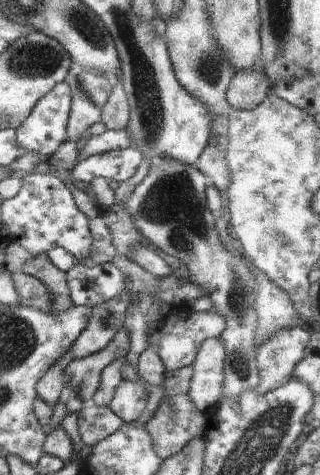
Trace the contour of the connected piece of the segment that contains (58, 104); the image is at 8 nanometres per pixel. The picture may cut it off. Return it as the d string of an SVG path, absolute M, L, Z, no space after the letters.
M63 81L57 83L51 92L42 96L37 104L31 109L29 116L16 128L16 141L24 151L34 151L51 157L61 146L61 143L67 140L66 124L70 113L72 103L69 85Z

